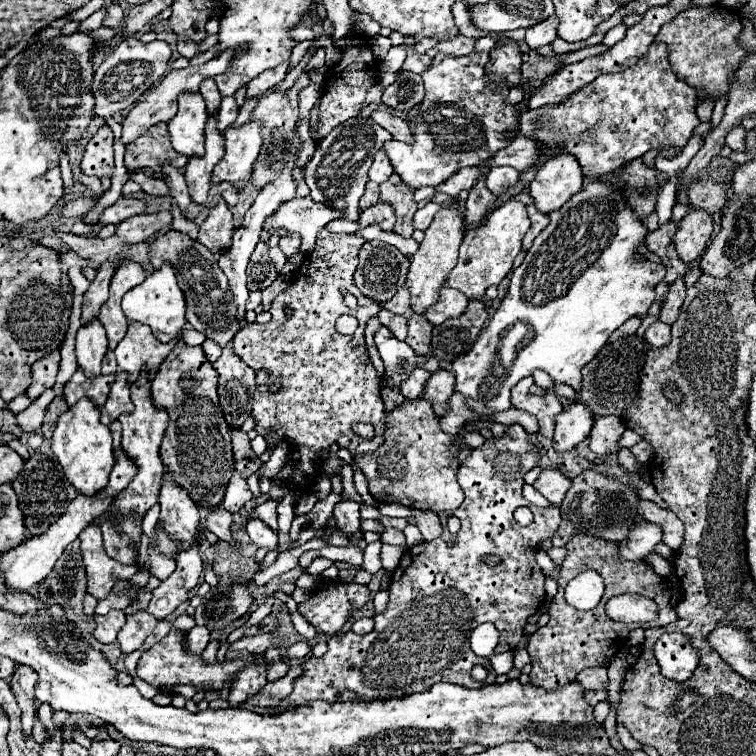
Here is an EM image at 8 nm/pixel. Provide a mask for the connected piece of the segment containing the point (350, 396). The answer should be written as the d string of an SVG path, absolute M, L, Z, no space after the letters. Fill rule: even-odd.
M329 229L319 231L315 249L305 255L289 287L273 299L269 309L273 315L271 321L265 325L249 323L233 337L235 355L255 369L255 373L265 371L269 375L265 385L257 385L251 417L255 419L255 431L259 435L267 437L267 431L275 433L277 441L269 443L269 447L287 443L295 449L289 453L291 473L287 481L299 493L313 493L321 477L321 451L337 443L345 449L351 447L349 453L353 457L365 455L379 449L387 429L387 415L379 393L381 379L369 361L363 337L367 321L377 317L381 307L361 295L361 291L353 285L357 255L363 243L365 239L359 235L331 233ZM345 291L357 297L355 309L345 305ZM285 295L291 295L287 301L291 317L283 311ZM341 315L357 317L359 327L353 335L337 333L335 321ZM285 357L289 361L285 361ZM275 381L279 381L281 387L271 391L269 385ZM357 421L371 423L375 427L375 437L369 441L357 437L351 431L351 425Z

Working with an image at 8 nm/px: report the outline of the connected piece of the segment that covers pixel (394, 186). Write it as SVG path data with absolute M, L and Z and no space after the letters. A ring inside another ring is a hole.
M393 173L385 183L381 183L379 199L389 203L395 209L395 215L397 215L395 233L401 237L411 237L415 231L413 215L419 207L413 199L413 191L401 181L401 177L397 173Z

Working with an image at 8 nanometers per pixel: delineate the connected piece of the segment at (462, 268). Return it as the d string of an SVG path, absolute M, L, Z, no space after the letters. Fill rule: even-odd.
M507 201L505 205L495 209L487 217L485 227L467 231L459 249L459 261L447 279L447 287L459 289L469 299L485 295L487 287L499 285L511 271L513 261L521 251L521 239L527 231L529 231L529 217L527 207L521 201Z

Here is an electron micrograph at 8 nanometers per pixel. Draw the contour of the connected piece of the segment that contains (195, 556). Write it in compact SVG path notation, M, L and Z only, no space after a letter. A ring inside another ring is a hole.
M197 545L177 553L175 561L177 561L177 569L165 581L161 581L161 585L153 591L149 613L155 619L165 619L183 601L187 601L189 591L199 583L199 577L203 573L203 563Z

